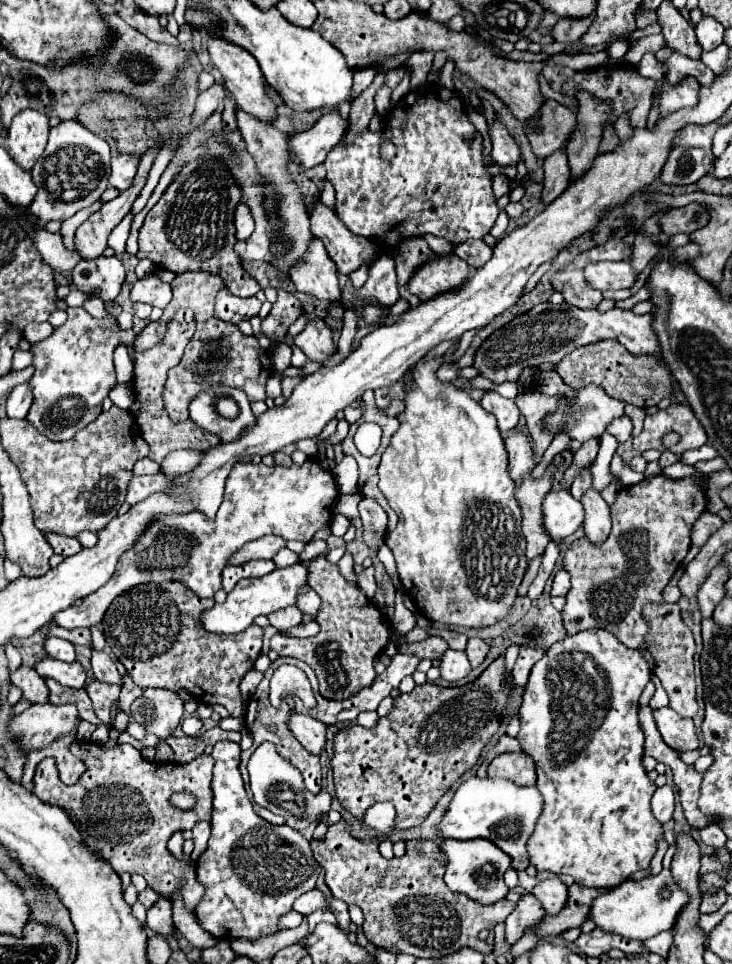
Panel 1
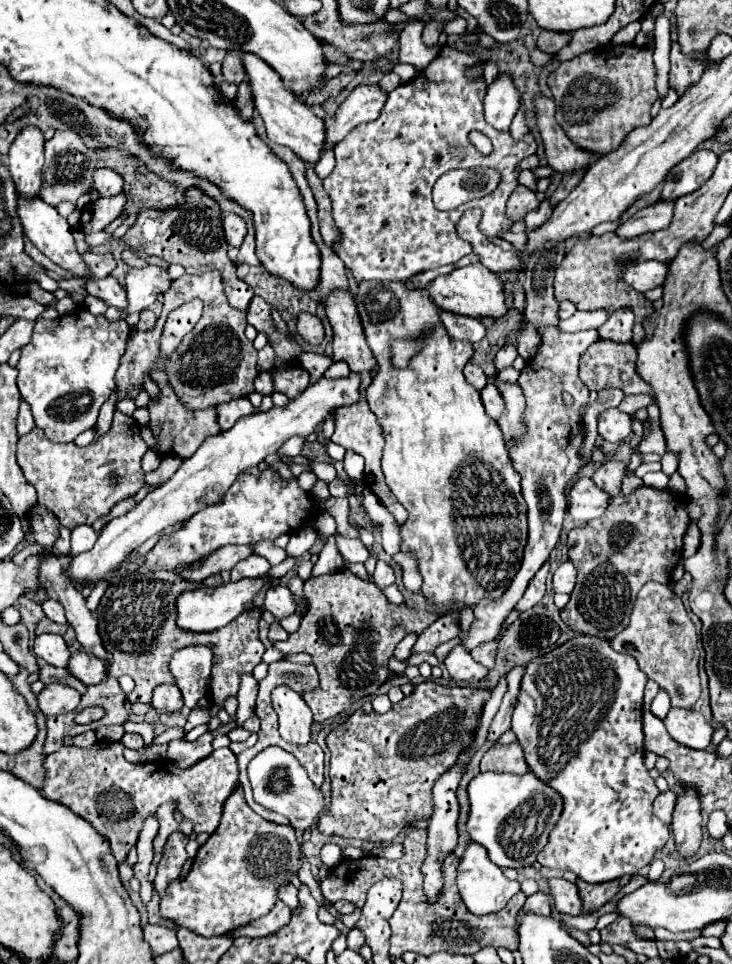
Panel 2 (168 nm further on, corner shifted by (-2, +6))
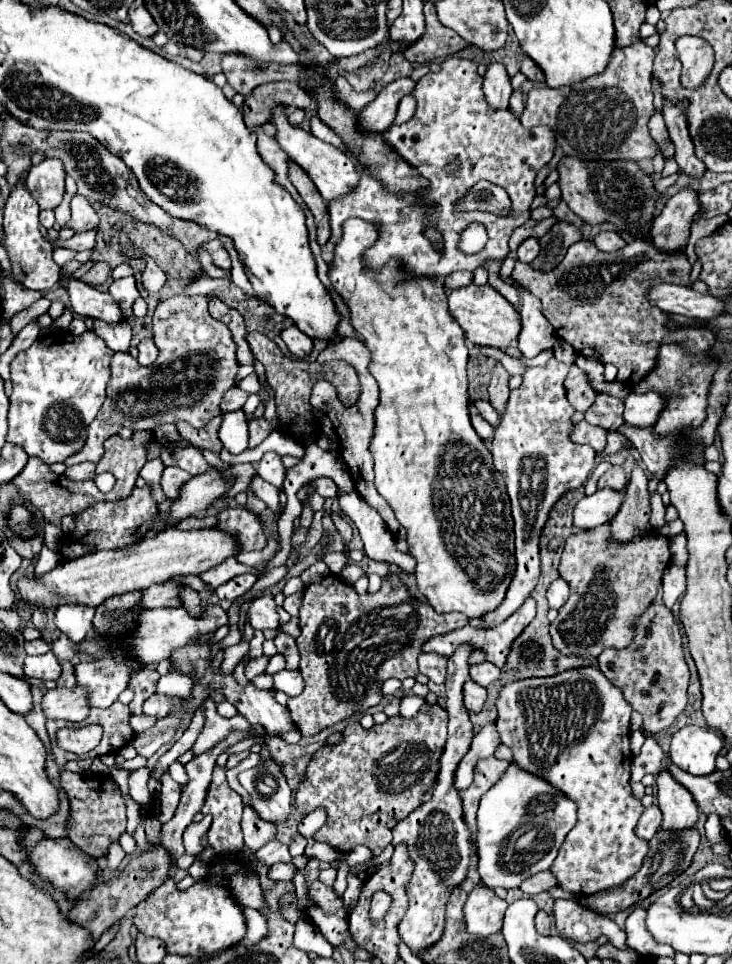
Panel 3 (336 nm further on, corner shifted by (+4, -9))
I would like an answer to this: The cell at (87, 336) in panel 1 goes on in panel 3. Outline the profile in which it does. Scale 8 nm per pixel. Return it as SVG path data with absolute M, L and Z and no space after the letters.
M57 331L37 339L27 351L21 351L17 359L11 363L11 383L13 393L9 397L9 433L7 443L19 445L25 449L29 457L39 457L47 465L61 463L67 457L75 455L87 439L87 427L99 413L105 401L105 385L109 381L109 359L115 353L97 337L93 331L85 331L83 335L73 335L71 331Z

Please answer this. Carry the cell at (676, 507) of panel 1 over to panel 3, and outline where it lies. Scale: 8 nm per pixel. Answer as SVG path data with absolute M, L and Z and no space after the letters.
M609 523L573 533L565 541L559 563L559 575L569 583L571 597L549 627L553 647L563 655L583 659L597 659L609 647L625 649L633 641L635 621L655 601L669 561L667 537L651 531L625 545L611 541Z

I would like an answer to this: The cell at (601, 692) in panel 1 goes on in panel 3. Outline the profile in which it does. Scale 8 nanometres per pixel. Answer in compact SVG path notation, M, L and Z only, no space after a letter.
M583 667L569 669L553 677L507 683L501 687L495 705L495 725L501 735L501 743L511 747L515 763L525 771L547 779L579 807L579 821L569 831L557 859L551 865L551 873L557 877L559 887L575 895L593 895L597 891L617 887L633 877L647 855L647 841L635 835L635 825L643 813L643 805L631 795L629 787L629 769L633 759L629 749L629 717L633 709L625 701L623 693L605 679L597 667Z

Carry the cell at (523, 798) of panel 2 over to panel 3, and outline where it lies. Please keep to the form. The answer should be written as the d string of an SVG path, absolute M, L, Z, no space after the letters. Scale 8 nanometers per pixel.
M515 763L481 797L477 811L479 875L487 887L519 887L519 883L551 867L565 835L577 823L577 805L565 799L557 787L537 775L529 775Z

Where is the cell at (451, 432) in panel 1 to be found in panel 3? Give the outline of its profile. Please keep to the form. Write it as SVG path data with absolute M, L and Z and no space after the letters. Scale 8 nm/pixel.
M347 219L343 225L341 225L341 229L343 229L343 233L341 233L341 239L339 239L339 243L337 243L337 247L335 247L335 251L333 251L333 263L329 263L329 279L331 279L331 283L333 283L333 287L335 287L335 291L345 299L345 303L347 303L347 307L349 307L349 311L351 311L351 323L353 323L353 327L355 327L355 331L357 331L357 335L359 337L363 337L363 343L367 345L367 349L371 351L371 367L369 367L369 371L371 371L371 375L377 379L377 383L379 383L379 389L381 389L381 401L379 401L379 405L377 405L377 409L375 409L375 437L373 437L373 441L371 441L371 453L373 453L373 459L375 459L375 487L377 487L377 491L387 499L387 503L391 505L391 509L395 511L395 517L397 517L397 521L407 529L407 543L409 543L409 547L411 547L411 555L417 559L417 567L415 567L415 575L417 575L417 585L419 585L419 591L421 591L421 595L427 599L427 603L437 611L437 613L451 613L451 611L459 611L459 613L465 613L469 619L473 619L473 617L481 617L481 615L487 615L489 611L495 611L495 607L497 605L501 605L501 601L505 599L505 591L507 591L507 587L509 587L509 583L511 583L511 577L513 577L513 573L515 573L515 533L513 533L513 517L511 517L511 501L509 501L509 495L507 495L507 489L505 489L505 481L503 481L503 475L493 467L493 459L491 459L491 453L487 451L487 447L485 447L485 443L483 443L483 439L473 431L473 425L471 425L471 419L469 419L469 411L467 411L467 361L469 361L469 351L467 351L467 345L465 345L465 333L461 331L461 327L459 327L459 323L449 315L449 307L447 307L447 295L445 295L445 287L443 287L443 277L438 279L437 276L426 277L426 276L415 276L415 275L408 275L405 274L401 270L401 263L398 259L393 258L388 263L385 263L385 266L382 270L377 274L377 279L373 279L373 275L365 275L365 265L363 265L363 253L377 241L377 227L373 227L373 223L369 223L369 221L363 221L363 219Z

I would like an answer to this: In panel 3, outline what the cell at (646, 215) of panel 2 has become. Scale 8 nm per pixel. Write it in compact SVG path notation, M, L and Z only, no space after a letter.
M601 231L599 235L595 235L593 243L597 245L599 251L605 251L605 253L613 253L613 251L619 251L621 247L625 247L625 241L615 231Z

